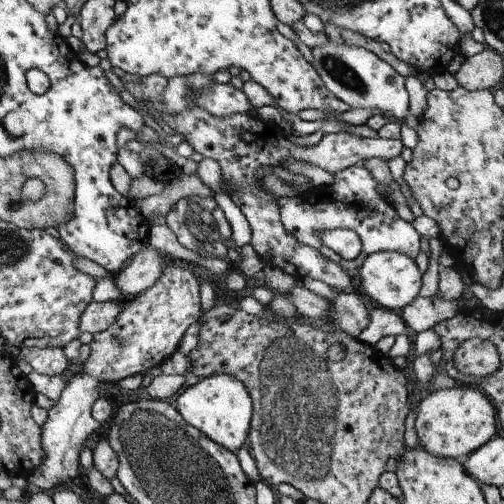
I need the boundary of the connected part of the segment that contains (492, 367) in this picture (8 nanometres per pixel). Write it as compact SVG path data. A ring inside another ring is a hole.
M480 338L463 342L453 356L455 367L473 377L490 376L499 366L500 357L494 344Z

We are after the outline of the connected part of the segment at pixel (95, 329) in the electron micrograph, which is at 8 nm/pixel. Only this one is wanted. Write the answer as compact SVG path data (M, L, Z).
M91 301L79 318L79 329L96 334L109 327L118 316L125 301L108 301L105 303Z

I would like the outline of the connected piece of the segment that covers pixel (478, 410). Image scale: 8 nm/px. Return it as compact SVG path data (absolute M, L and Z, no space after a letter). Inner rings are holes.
M458 385L449 389L428 392L418 404L415 429L424 447L431 455L442 458L456 459L458 456L468 456L486 444L496 435L497 414L491 400L478 388L470 385Z

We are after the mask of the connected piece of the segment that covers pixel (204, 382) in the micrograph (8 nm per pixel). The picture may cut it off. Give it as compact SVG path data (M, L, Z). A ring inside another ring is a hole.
M226 373L207 376L198 383L183 388L172 404L186 422L233 453L248 445L253 400L246 385L236 377Z

